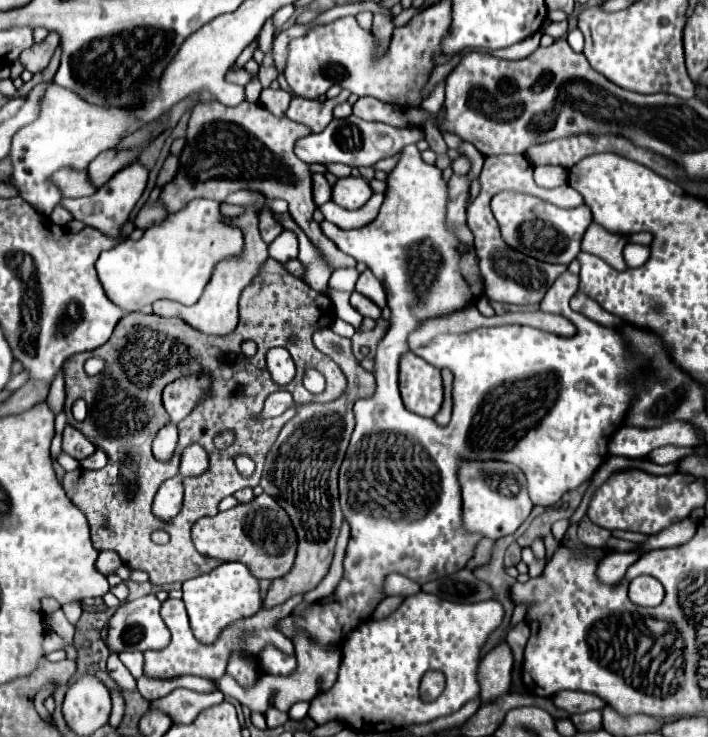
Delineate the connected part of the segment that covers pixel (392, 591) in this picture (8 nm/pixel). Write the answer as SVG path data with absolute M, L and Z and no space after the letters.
M392 573L386 577L384 581L384 589L382 589L382 595L388 597L388 595L413 595L421 590L421 586L418 583L414 583L412 579L400 575L400 573Z

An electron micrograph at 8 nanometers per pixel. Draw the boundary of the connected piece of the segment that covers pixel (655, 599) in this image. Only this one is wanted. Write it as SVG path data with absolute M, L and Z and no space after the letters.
M642 575L629 584L628 597L632 603L640 607L656 607L664 599L664 587L658 579Z

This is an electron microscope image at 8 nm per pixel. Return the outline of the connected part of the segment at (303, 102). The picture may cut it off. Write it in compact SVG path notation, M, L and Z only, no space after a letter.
M342 91L338 97L334 99L326 99L326 101L318 101L318 99L306 99L306 97L298 97L294 95L290 101L290 107L286 111L286 117L298 123L306 123L312 127L312 133L320 133L330 121L332 121L332 109L346 101L350 97L350 91Z

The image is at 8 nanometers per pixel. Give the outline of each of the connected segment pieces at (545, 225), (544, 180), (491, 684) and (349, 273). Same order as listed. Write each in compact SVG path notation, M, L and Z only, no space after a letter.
M502 191L492 197L492 213L500 225L502 239L508 247L522 251L538 261L546 263L564 263L568 265L580 253L580 241L588 223L592 221L592 211L588 205L574 209L560 209L552 203L546 203L534 195Z
M534 167L534 181L540 187L558 187L568 181L568 171L564 167Z
M502 641L496 645L480 663L480 703L490 703L502 695L506 695L512 687L510 671L514 667L514 657L510 645Z
M340 269L340 271L334 271L332 277L330 277L330 287L334 291L346 291L346 293L352 293L354 287L356 287L356 281L358 281L358 271L356 269Z

